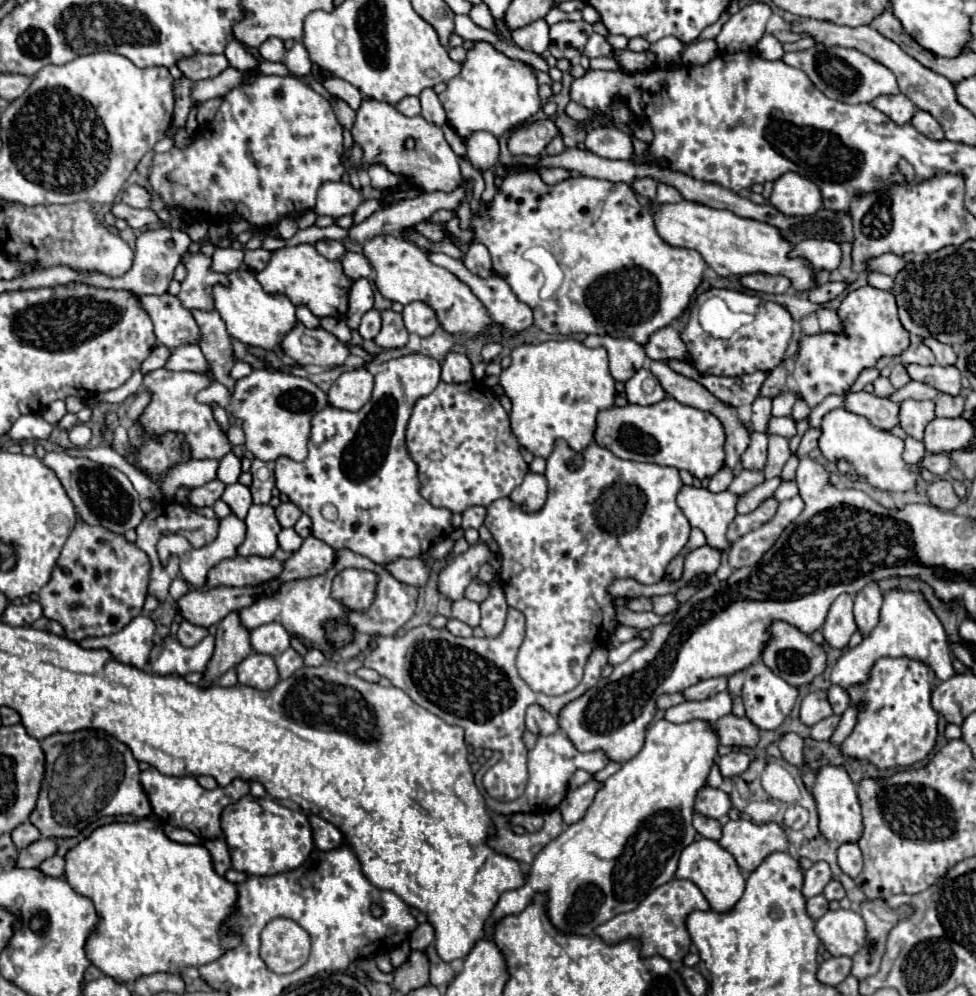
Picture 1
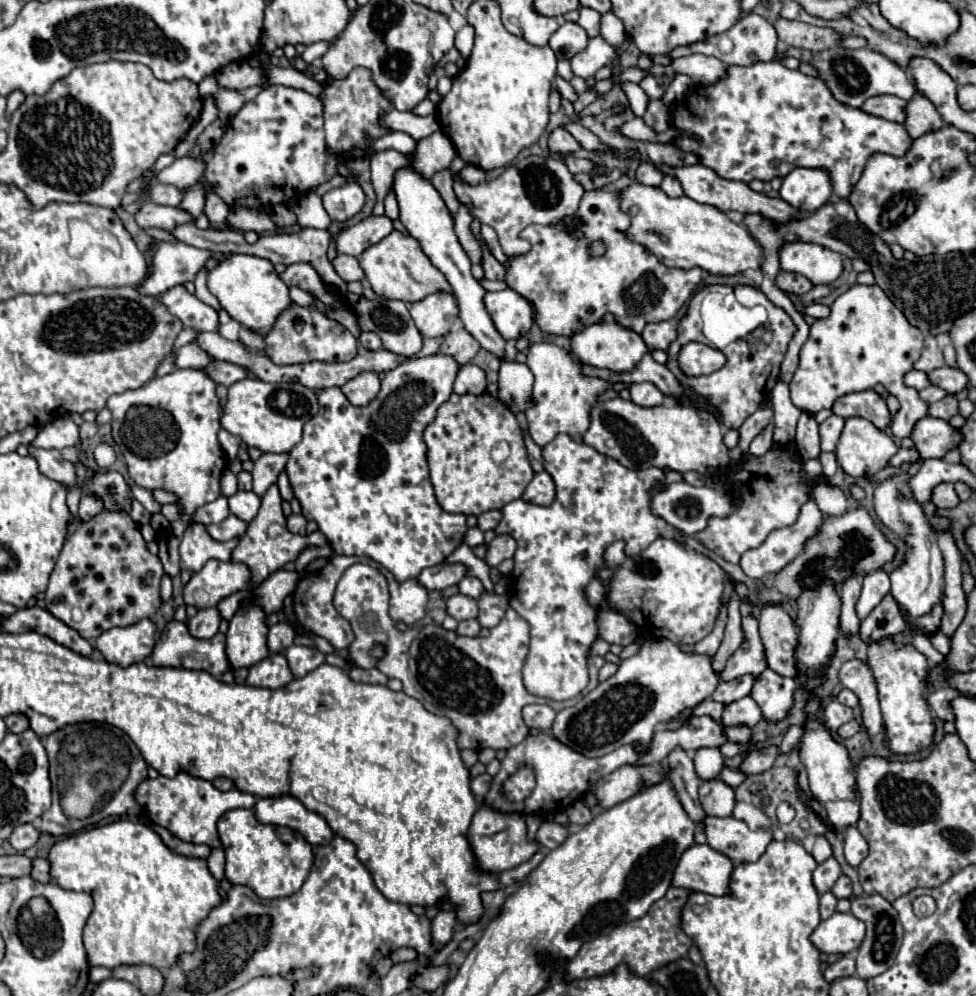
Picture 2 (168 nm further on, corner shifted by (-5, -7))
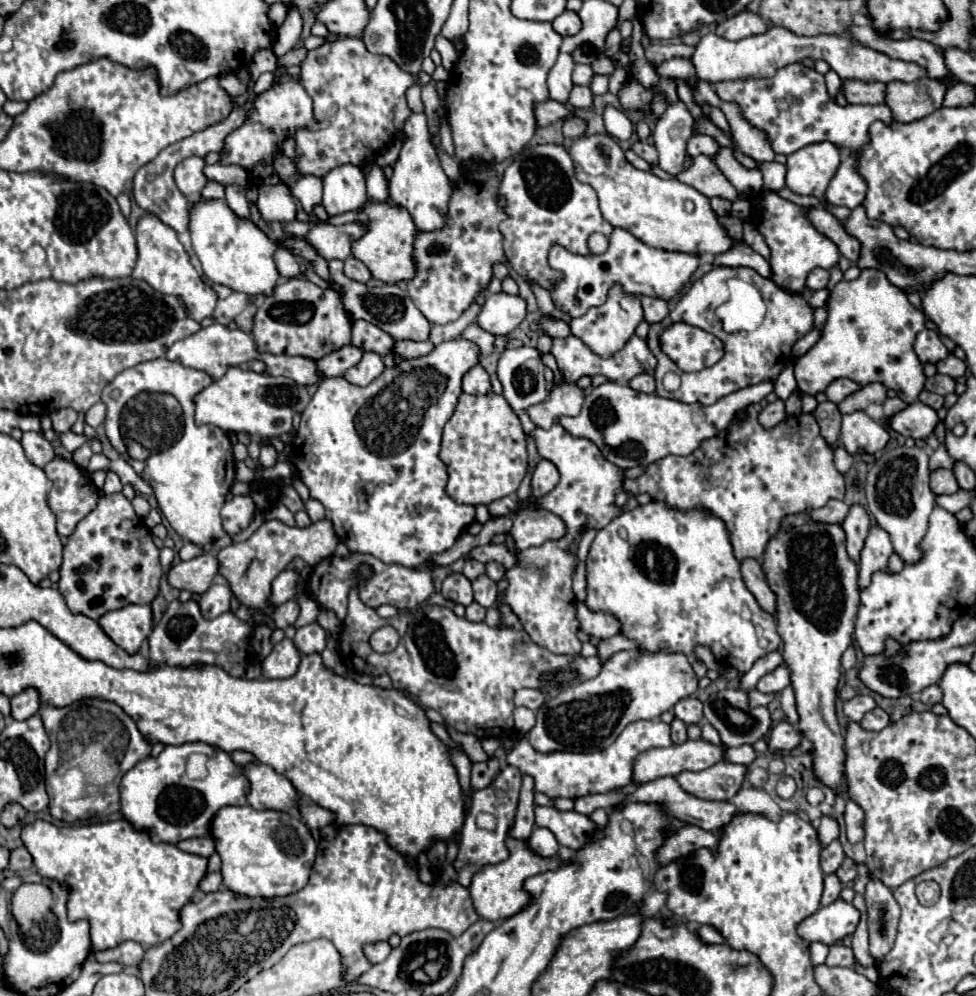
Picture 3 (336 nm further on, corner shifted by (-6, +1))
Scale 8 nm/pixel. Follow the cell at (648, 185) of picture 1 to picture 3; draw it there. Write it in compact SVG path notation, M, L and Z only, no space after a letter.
M636 141L636 143L632 145L632 151L634 151L636 155L640 155L642 159L646 159L650 165L658 165L658 153L656 153L656 147L654 147L654 145Z

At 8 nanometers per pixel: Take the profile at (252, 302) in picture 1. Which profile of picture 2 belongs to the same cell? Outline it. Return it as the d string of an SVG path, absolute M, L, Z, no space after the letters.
M233 255L231 259L221 261L217 269L209 273L207 287L219 299L221 307L231 315L231 319L259 335L267 335L267 331L271 331L275 325L275 319L293 303L287 285L279 279L273 265L255 255Z

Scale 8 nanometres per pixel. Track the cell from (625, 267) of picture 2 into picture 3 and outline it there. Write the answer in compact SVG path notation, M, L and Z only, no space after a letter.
M614 229L612 247L608 247L604 255L580 257L580 255L566 251L560 245L554 245L550 251L548 263L552 269L564 273L564 279L552 289L556 307L570 313L572 317L580 317L590 307L604 303L606 293L614 283L620 283L624 291L632 295L652 295L652 297L660 297L668 301L680 291L680 287L698 269L700 261L692 253L678 253L678 251L664 251L664 249L648 247L626 229Z

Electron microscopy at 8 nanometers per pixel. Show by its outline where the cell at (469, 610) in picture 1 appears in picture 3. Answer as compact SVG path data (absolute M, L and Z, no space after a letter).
M452 573L444 579L442 583L442 595L454 603L460 603L460 605L470 605L474 601L472 597L472 585L470 581L462 575L462 573Z

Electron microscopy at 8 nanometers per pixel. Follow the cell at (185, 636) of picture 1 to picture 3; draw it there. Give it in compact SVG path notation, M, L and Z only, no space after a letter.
M214 583L200 599L200 609L204 613L204 617L212 619L218 617L226 611L230 611L230 599L232 599L232 591L226 583Z

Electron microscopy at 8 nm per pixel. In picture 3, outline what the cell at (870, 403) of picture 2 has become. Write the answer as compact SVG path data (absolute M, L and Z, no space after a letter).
M836 379L826 387L826 397L834 403L840 403L844 397L852 395L856 389L860 389L858 383L850 381L850 379Z

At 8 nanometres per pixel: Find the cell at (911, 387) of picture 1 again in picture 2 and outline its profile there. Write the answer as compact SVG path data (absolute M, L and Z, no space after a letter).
M929 385L925 389L919 391L919 397L925 401L925 403L935 403L939 399L943 399L947 395L947 391L943 391L941 387L935 387L935 385Z

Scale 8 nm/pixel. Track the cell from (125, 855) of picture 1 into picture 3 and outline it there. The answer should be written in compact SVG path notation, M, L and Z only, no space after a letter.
M118 819L118 821L108 821L108 823L96 823L96 825L84 825L84 827L76 827L76 825L66 825L66 827L56 827L48 821L34 821L30 825L24 825L22 831L20 831L20 839L24 843L24 847L28 849L28 853L32 855L34 859L34 867L36 871L42 875L42 877L48 877L52 881L58 881L62 885L66 885L70 889L70 895L68 895L68 903L66 903L66 909L68 909L68 919L70 921L80 921L80 919L86 919L90 923L90 937L92 937L92 947L94 949L112 949L124 941L138 941L142 947L154 947L166 939L170 939L178 929L180 929L180 919L178 919L178 913L180 913L180 907L184 903L188 903L196 893L198 893L198 881L206 875L206 865L208 865L208 859L206 857L200 857L200 855L192 855L192 853L186 853L186 851L180 851L176 845L164 845L164 843L152 843L152 839L148 837L146 831L134 831L134 827L124 821L124 819Z

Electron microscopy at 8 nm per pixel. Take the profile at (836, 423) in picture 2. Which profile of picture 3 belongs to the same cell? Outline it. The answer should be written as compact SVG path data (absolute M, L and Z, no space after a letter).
M868 383L864 385L860 391L856 391L856 395L850 395L848 399L844 399L844 403L840 403L840 411L842 413L854 413L858 409L866 409L872 403L884 403L886 401L886 393L888 389L882 383Z

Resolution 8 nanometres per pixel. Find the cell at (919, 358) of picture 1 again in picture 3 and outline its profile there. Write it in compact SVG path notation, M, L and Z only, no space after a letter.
M924 329L916 335L914 351L922 363L938 363L948 355L946 345L940 341L940 335L934 329Z

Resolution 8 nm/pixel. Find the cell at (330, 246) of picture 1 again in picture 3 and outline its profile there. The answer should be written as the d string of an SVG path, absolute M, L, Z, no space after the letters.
M348 257L344 261L344 275L352 281L358 281L358 283L368 283L370 277L372 277L368 267L364 263L360 263L358 259L354 259L354 257Z

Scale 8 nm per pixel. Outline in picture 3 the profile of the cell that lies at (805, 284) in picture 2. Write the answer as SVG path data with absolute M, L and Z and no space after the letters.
M814 269L808 279L806 279L806 287L812 289L812 291L818 291L818 289L824 289L828 285L828 279L830 279L830 271L826 269Z

